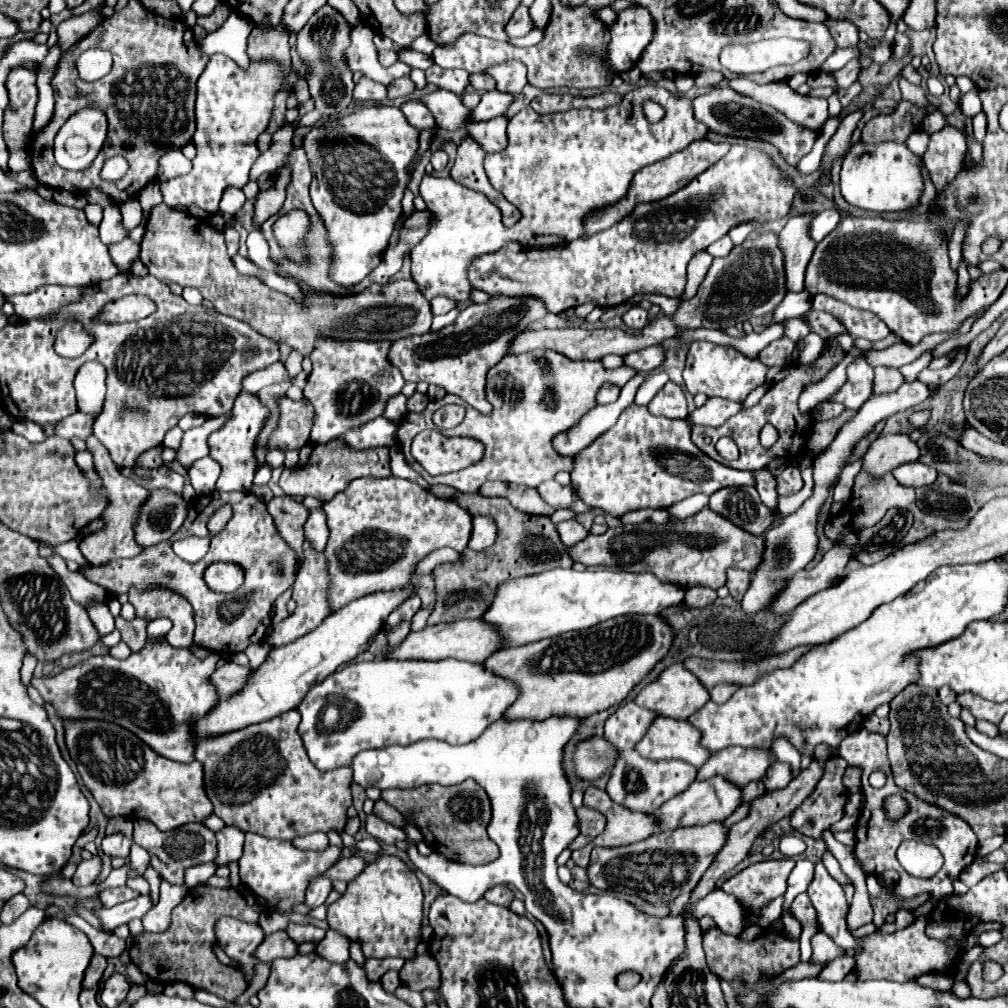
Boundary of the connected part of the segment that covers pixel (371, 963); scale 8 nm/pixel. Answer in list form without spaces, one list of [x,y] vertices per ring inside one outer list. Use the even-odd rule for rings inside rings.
[[[366,958],[364,970],[370,980],[380,980],[380,976],[388,970],[400,970],[404,964],[402,958]]]

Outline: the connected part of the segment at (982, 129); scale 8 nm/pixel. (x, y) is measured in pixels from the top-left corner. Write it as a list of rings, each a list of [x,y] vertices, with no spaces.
[[[983,111],[972,118],[972,126],[973,136],[978,142],[982,144],[986,135],[987,128],[987,119]]]

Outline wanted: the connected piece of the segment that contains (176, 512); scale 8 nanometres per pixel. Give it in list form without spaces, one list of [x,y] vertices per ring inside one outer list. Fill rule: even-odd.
[[[152,490],[148,504],[144,504],[140,524],[136,526],[136,540],[148,548],[166,536],[172,536],[186,520],[188,502],[170,490]]]

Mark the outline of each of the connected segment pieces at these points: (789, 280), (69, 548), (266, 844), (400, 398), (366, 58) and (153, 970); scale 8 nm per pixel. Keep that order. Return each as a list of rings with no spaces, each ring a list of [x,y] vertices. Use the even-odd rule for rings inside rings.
[[[792,216],[784,230],[778,234],[780,250],[784,254],[786,270],[786,290],[800,292],[804,290],[804,270],[814,252],[814,242],[808,236],[808,224],[812,216]]]
[[[74,538],[74,540],[68,540],[68,542],[62,542],[62,544],[56,544],[56,546],[52,546],[52,544],[46,544],[48,548],[52,548],[56,554],[60,554],[64,560],[74,560],[74,562],[78,562],[80,566],[86,566],[88,562],[82,558],[82,554],[80,554],[80,550],[78,550],[78,540]]]
[[[246,832],[244,856],[238,860],[238,864],[240,864],[238,874],[240,874],[242,884],[246,884],[254,894],[266,898],[270,910],[276,910],[280,914],[290,914],[290,908],[294,904],[304,902],[304,892],[306,892],[308,880],[312,876],[318,876],[324,870],[328,870],[340,858],[340,854],[342,854],[342,850],[336,846],[328,846],[324,852],[298,850],[292,846],[292,842]]]
[[[398,394],[394,396],[392,400],[388,400],[386,404],[386,410],[384,410],[384,416],[388,420],[402,420],[406,416],[406,396],[404,394]]]
[[[360,24],[360,26],[353,28],[350,34],[352,36],[350,36],[350,48],[346,50],[346,60],[348,60],[352,70],[358,68],[370,80],[380,82],[384,86],[388,86],[394,78],[400,78],[400,76],[410,72],[410,66],[406,66],[404,62],[396,62],[390,68],[382,68],[378,64],[378,52],[376,52],[376,46],[372,42],[372,38],[374,38],[372,28]]]
[[[198,884],[190,888],[186,898],[172,910],[172,924],[166,932],[144,932],[138,940],[130,944],[130,960],[140,968],[140,972],[144,972],[154,982],[188,982],[224,1000],[234,1002],[248,988],[248,982],[244,980],[244,976],[240,976],[240,972],[236,972],[236,968],[222,964],[212,954],[212,944],[216,940],[214,924],[220,916],[236,916],[238,920],[258,922],[258,912],[254,912],[246,904],[238,890],[220,890],[210,884]]]

